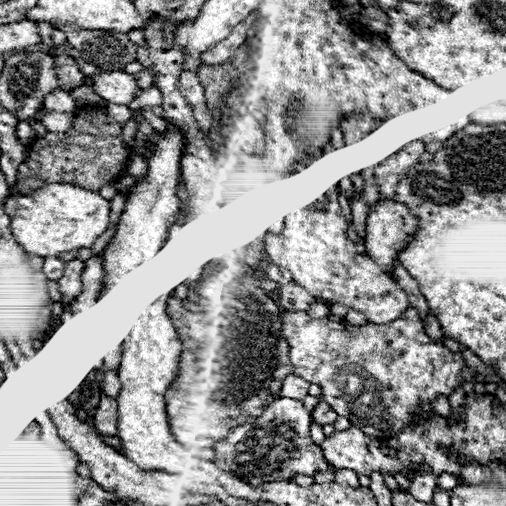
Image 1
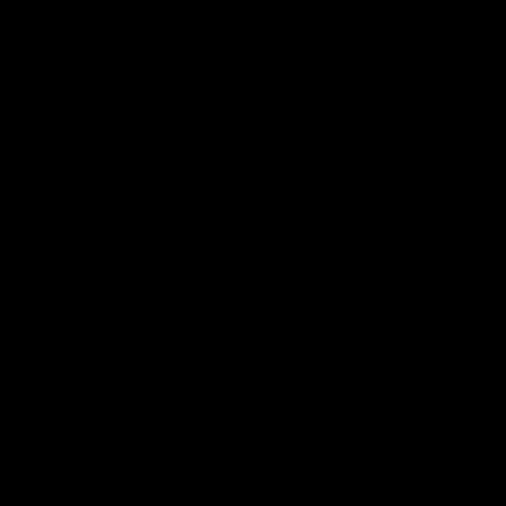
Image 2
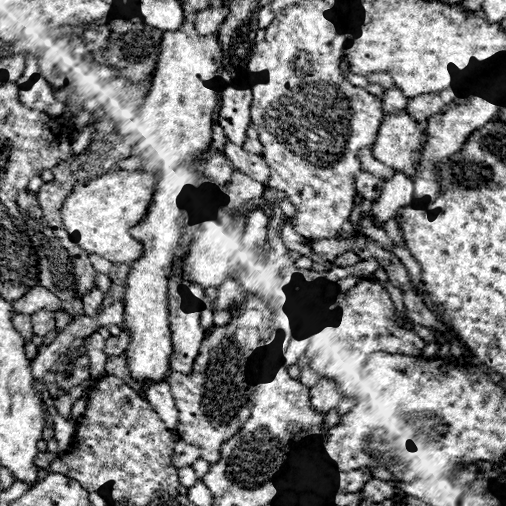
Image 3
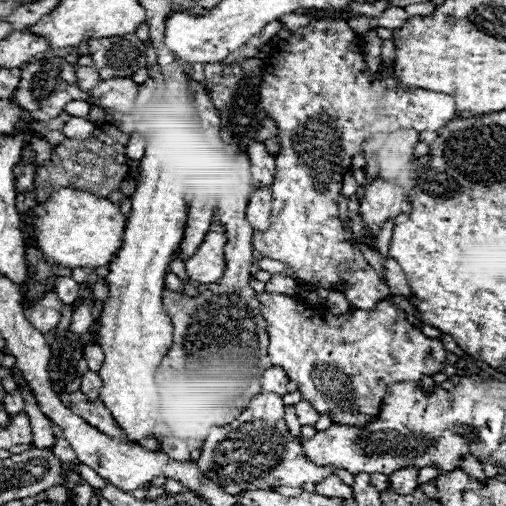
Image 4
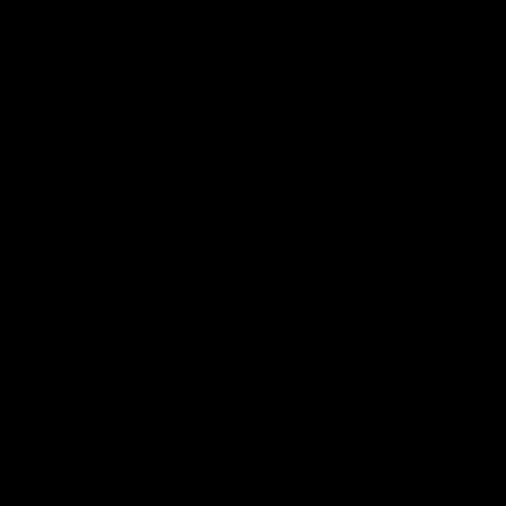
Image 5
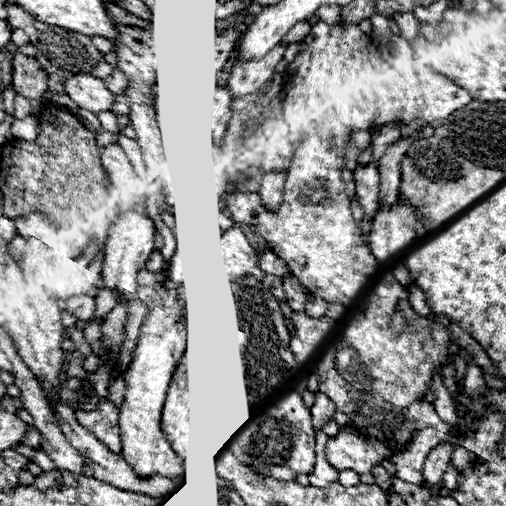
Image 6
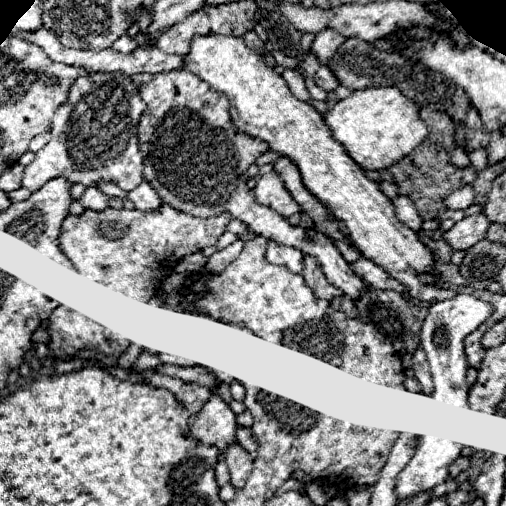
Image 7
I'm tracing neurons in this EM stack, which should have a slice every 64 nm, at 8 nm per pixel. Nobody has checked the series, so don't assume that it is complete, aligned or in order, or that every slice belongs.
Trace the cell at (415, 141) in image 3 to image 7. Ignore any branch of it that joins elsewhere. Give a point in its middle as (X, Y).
(214, 422)

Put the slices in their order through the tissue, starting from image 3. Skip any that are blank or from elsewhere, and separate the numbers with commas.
3, 7, 4, 1, 6

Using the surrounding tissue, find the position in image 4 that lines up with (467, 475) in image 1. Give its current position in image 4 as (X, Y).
(455, 456)

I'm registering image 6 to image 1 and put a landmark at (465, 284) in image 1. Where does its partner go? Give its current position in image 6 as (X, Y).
(451, 247)

